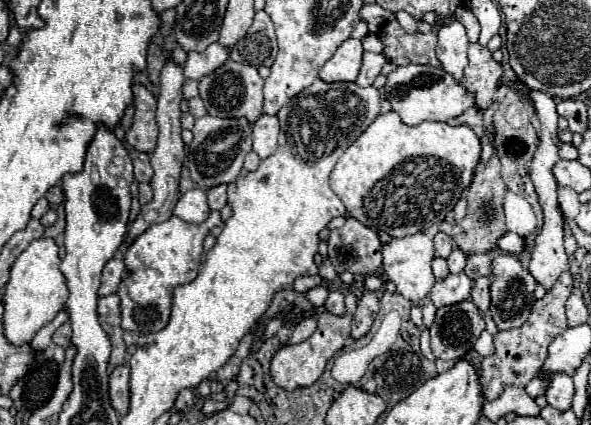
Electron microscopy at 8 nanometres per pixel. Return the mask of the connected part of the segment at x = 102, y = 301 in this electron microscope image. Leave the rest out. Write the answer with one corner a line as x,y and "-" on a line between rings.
111,294
111,296
99,298
97,312
99,312
101,318
105,318
105,316
109,316
109,314
117,314
117,312
119,312
119,296
117,296
117,294

